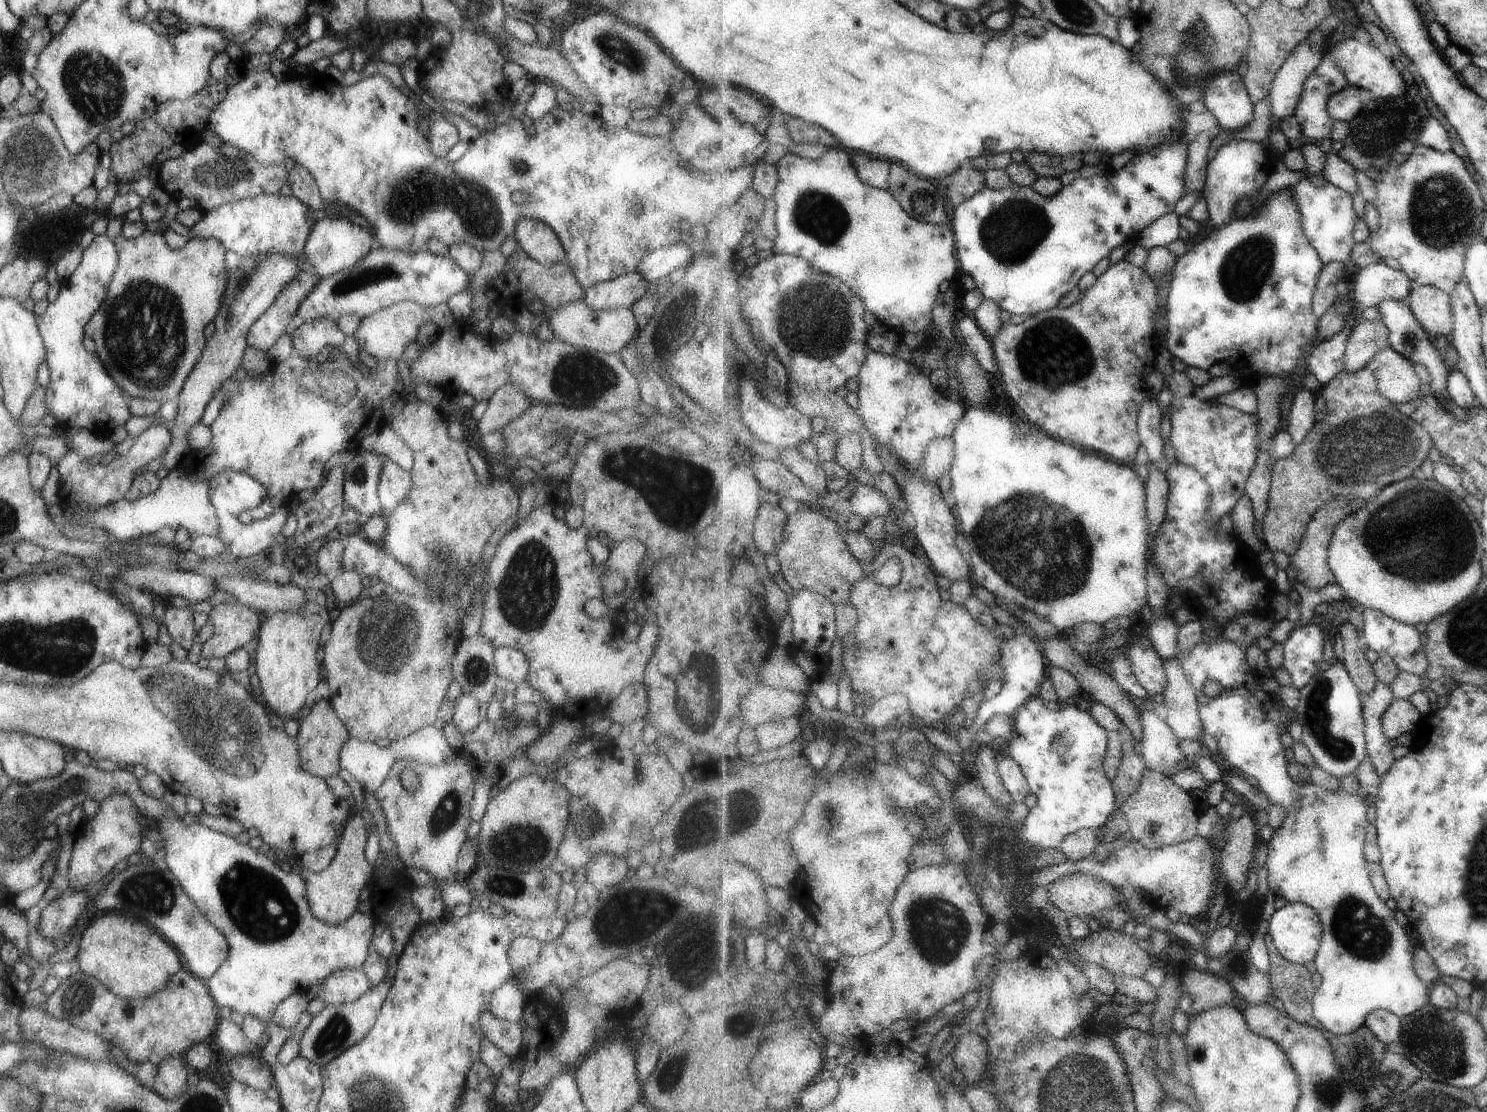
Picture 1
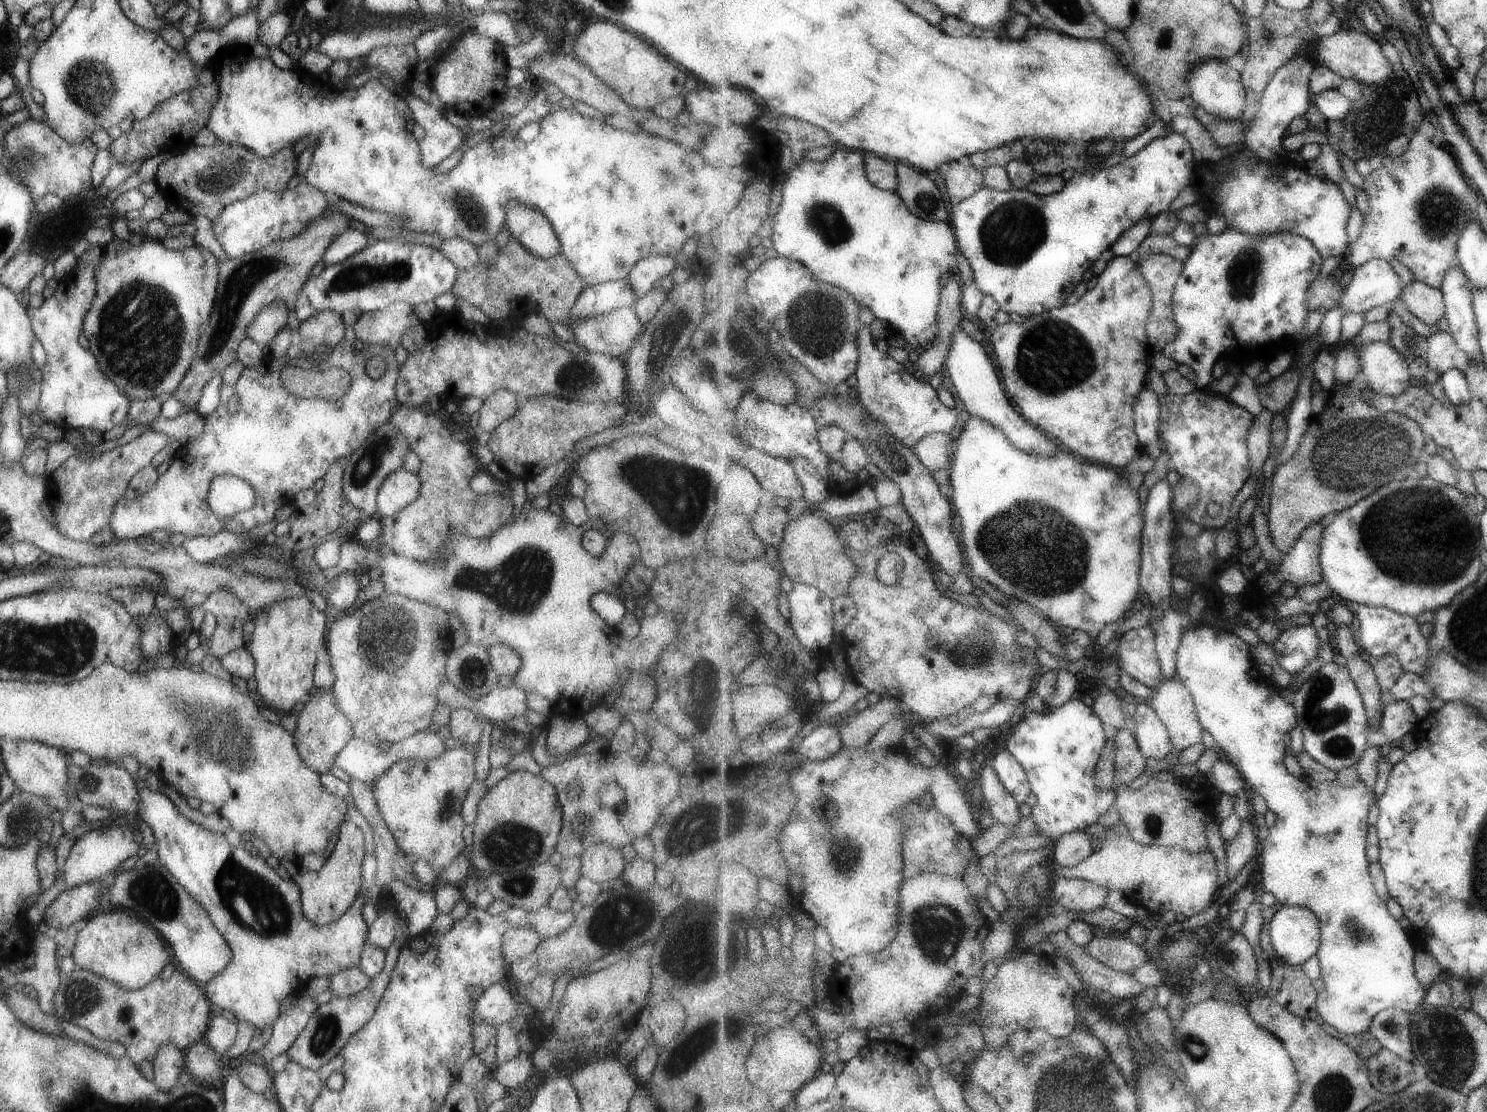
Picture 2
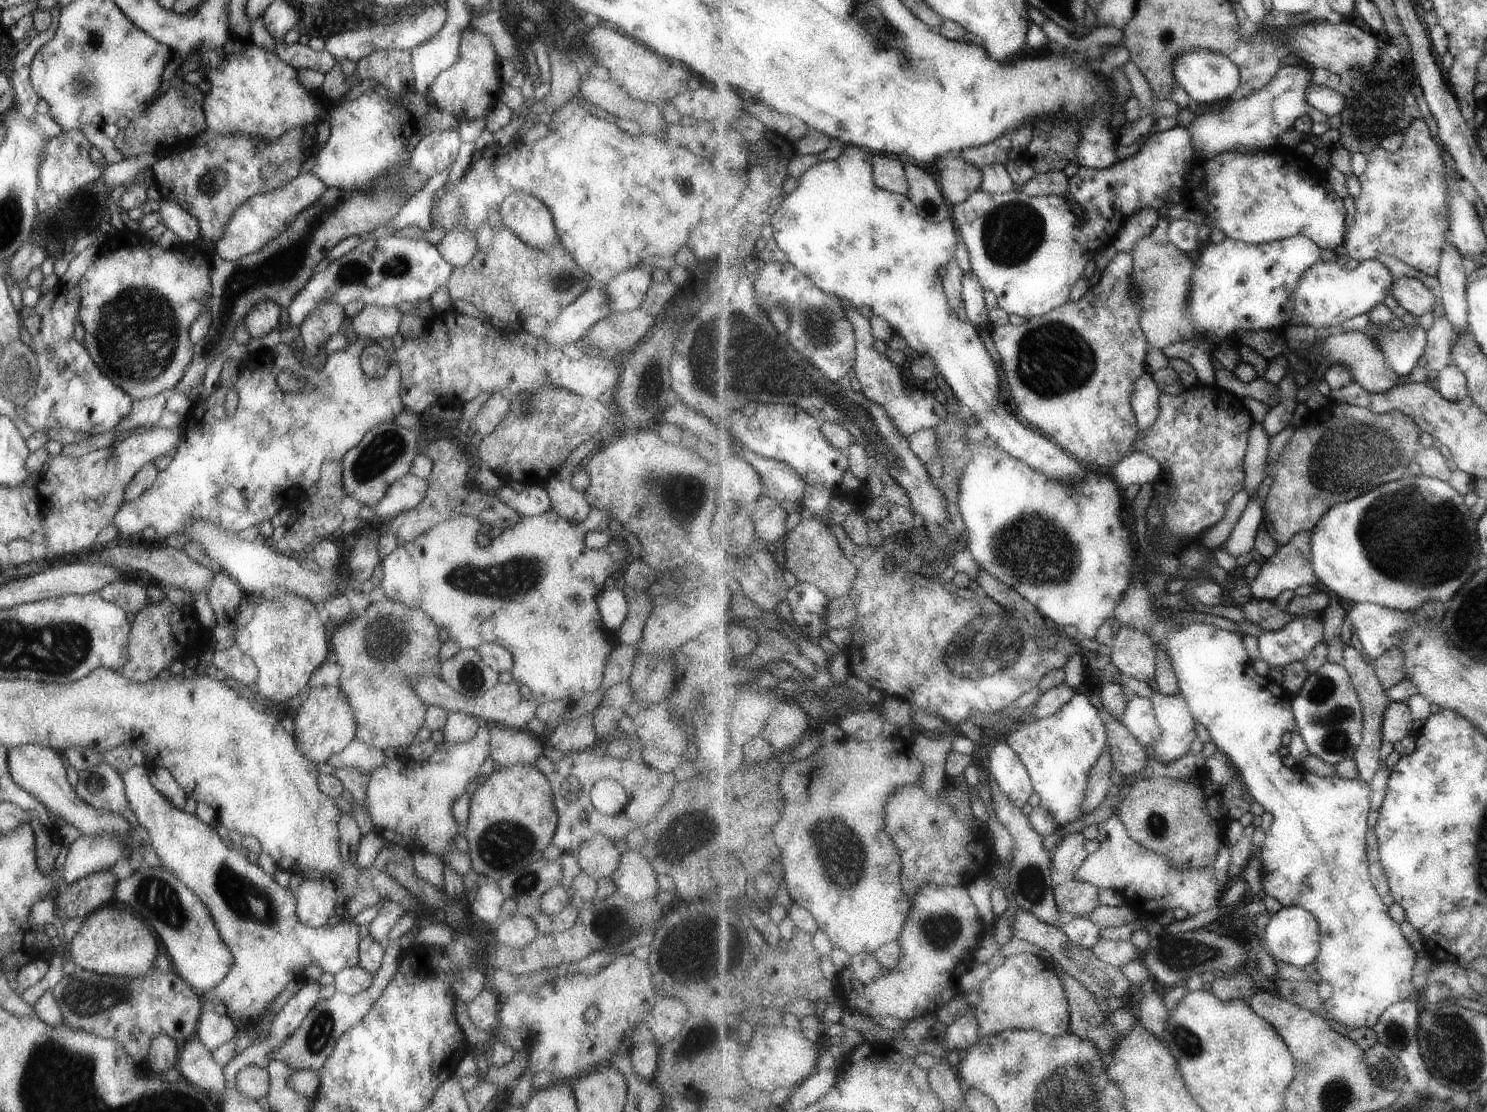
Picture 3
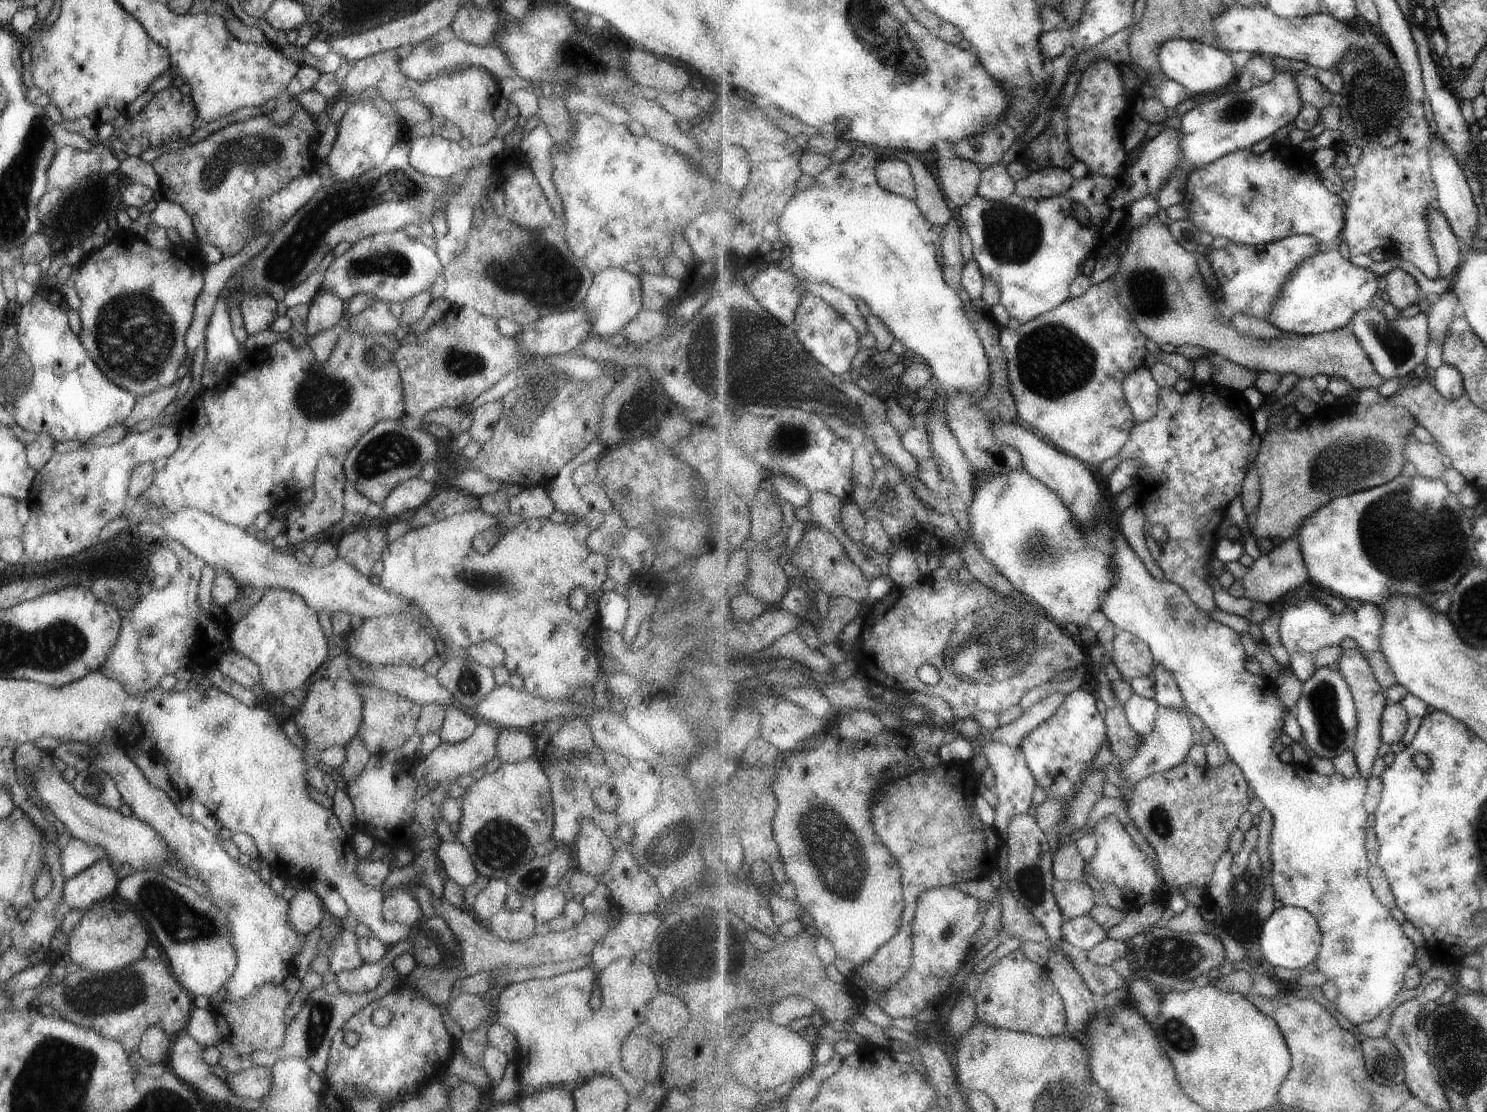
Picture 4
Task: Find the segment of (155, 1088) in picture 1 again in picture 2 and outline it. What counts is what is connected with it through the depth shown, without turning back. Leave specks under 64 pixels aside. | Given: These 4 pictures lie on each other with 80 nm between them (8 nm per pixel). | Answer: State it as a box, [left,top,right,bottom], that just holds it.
[152,1043,183,1092]

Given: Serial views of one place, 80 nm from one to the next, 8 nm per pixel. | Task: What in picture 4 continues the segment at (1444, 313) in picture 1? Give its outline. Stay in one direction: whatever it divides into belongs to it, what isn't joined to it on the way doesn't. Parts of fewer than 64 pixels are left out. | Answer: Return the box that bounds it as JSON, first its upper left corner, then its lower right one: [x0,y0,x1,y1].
[1382,267,1425,311]

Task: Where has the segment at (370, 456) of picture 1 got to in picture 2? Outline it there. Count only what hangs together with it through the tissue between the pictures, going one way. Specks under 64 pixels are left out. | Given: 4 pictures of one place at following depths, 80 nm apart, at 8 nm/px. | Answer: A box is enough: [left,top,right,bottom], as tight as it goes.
[341,422,409,522]

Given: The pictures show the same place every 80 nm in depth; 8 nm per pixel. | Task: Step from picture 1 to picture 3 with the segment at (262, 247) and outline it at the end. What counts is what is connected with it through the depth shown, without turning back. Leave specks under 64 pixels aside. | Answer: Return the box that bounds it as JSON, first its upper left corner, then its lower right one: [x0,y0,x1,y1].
[215,173,326,260]

